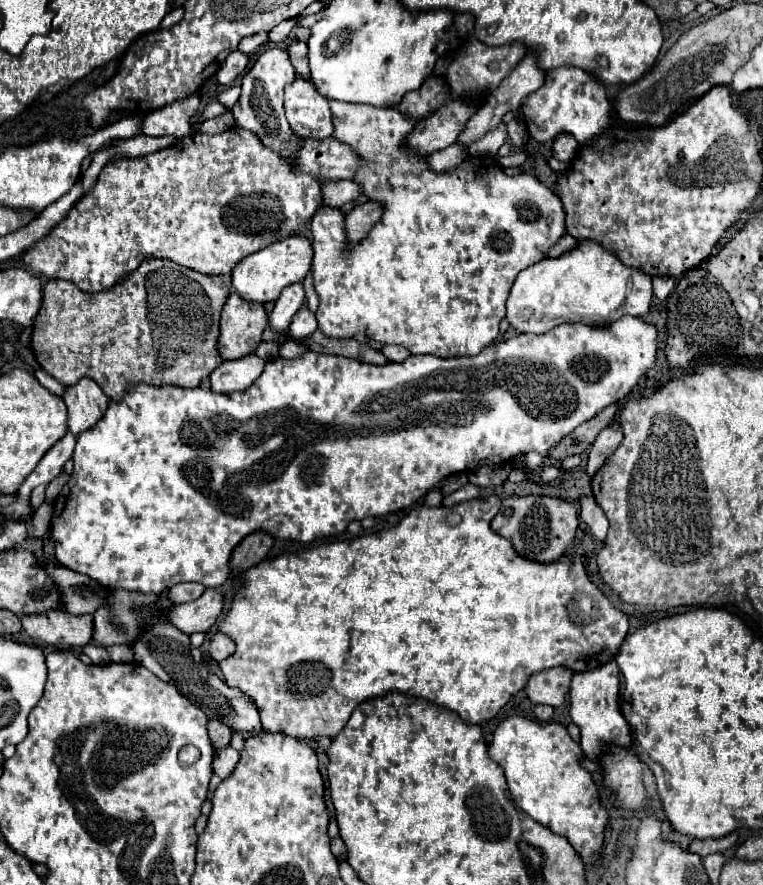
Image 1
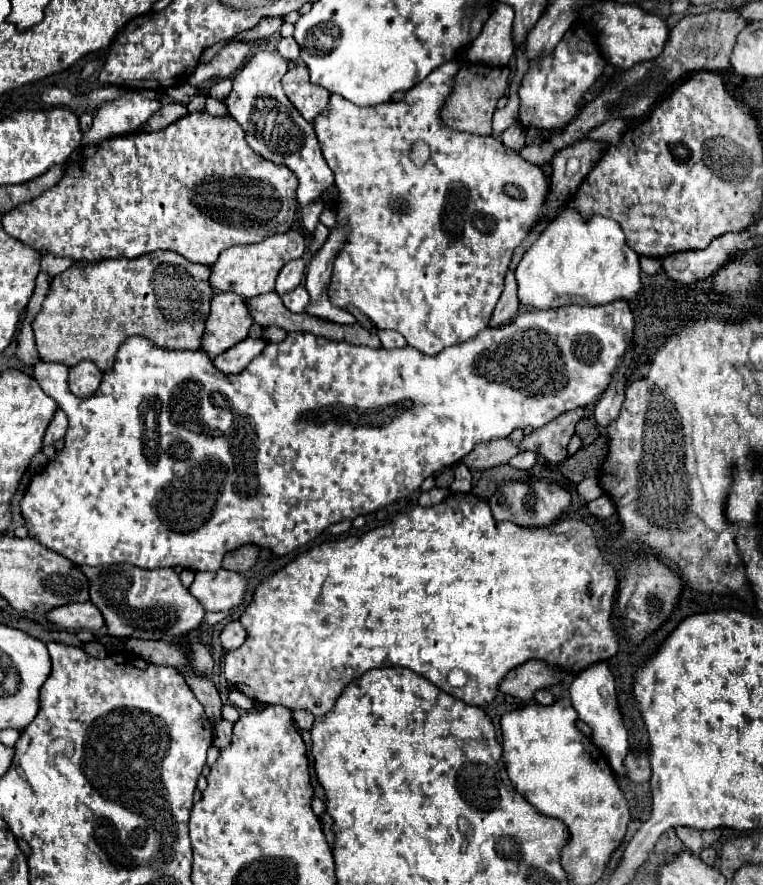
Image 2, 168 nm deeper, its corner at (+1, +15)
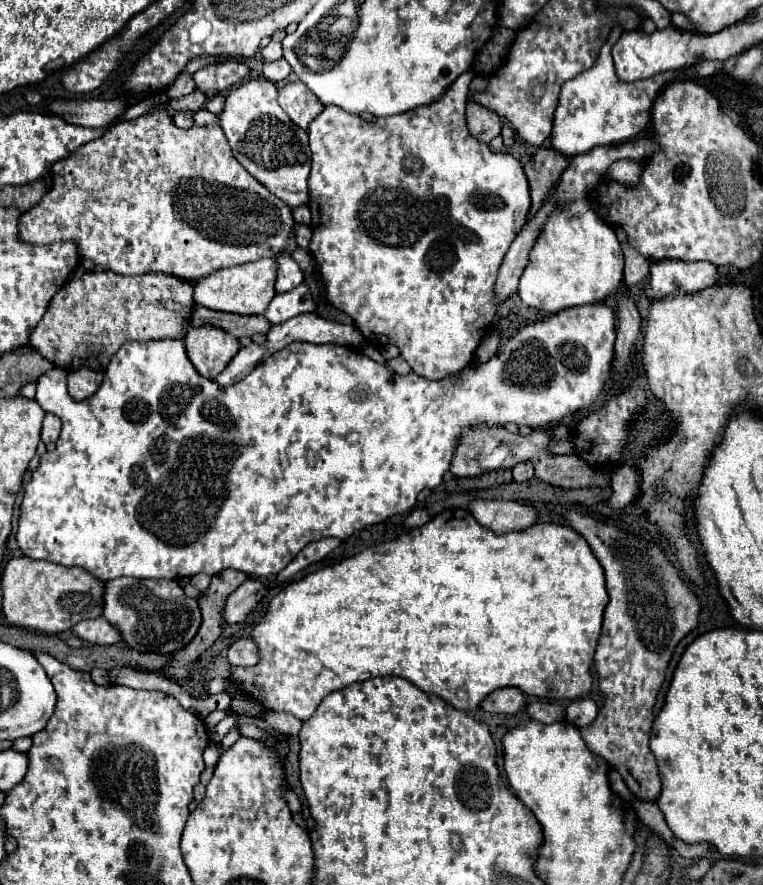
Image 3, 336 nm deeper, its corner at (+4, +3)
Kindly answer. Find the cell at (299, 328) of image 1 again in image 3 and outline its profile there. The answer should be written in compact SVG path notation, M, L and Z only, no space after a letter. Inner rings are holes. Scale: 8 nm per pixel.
M306 283L286 291L286 293L276 293L274 299L270 301L264 317L276 325L276 323L284 323L296 315L302 313L312 313L316 311L316 303L312 299L312 293L308 289Z

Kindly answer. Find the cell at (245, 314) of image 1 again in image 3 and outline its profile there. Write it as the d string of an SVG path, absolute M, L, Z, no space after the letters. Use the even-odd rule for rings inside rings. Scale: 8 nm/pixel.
M190 327L184 343L188 359L206 379L216 379L240 349L238 339L218 327Z

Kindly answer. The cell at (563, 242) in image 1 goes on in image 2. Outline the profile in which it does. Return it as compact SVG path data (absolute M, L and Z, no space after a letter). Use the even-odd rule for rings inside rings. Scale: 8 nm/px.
M508 270L505 275L505 289L501 293L501 299L495 307L495 313L491 317L491 327L501 327L509 323L519 311L519 299L517 299L517 283L513 270Z

